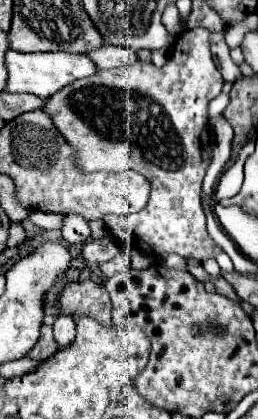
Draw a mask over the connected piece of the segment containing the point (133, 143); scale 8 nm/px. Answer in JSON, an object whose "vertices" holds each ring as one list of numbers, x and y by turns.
{"vertices":[[194,29,182,33,172,47,172,57,164,67,154,67,152,63,138,61,132,67,118,67,100,71,92,77,74,81,72,85,60,89,60,93,48,99,44,111,50,113,54,125,66,137,66,141,78,151,80,169,92,171,124,171,134,169,150,177,152,195,146,209,132,213,128,217,104,217,110,233,121,243,133,245,136,243,140,251,150,255,176,253,184,259,192,257,198,263,206,259,214,259,216,243,206,231,206,217,200,203,200,189,206,169,212,163,212,135,208,129,208,103,220,95,224,79,214,63,210,53,210,31]]}

